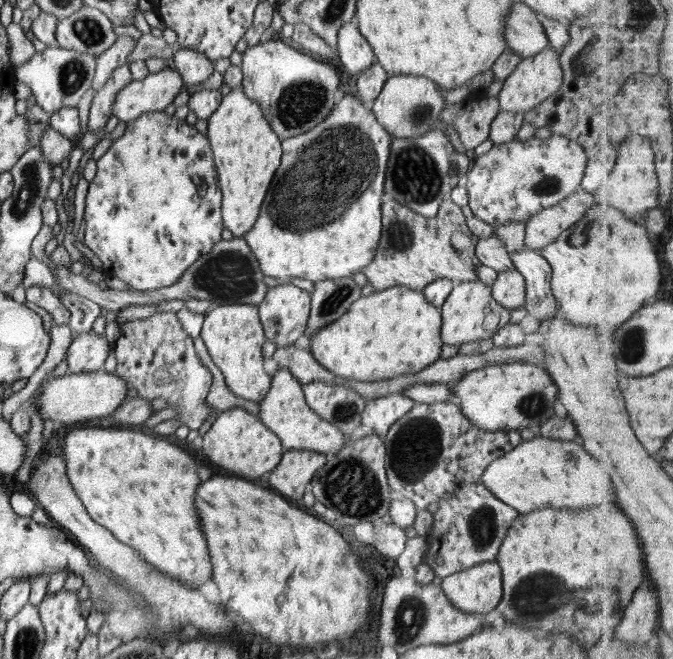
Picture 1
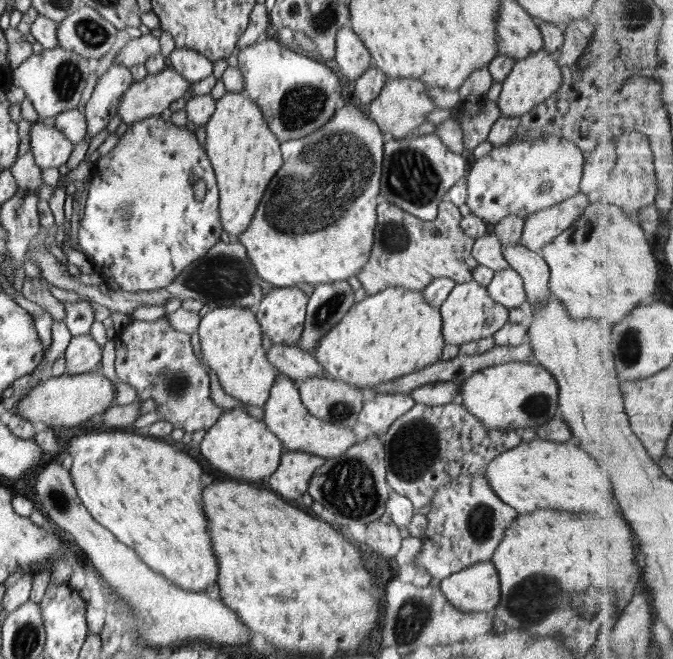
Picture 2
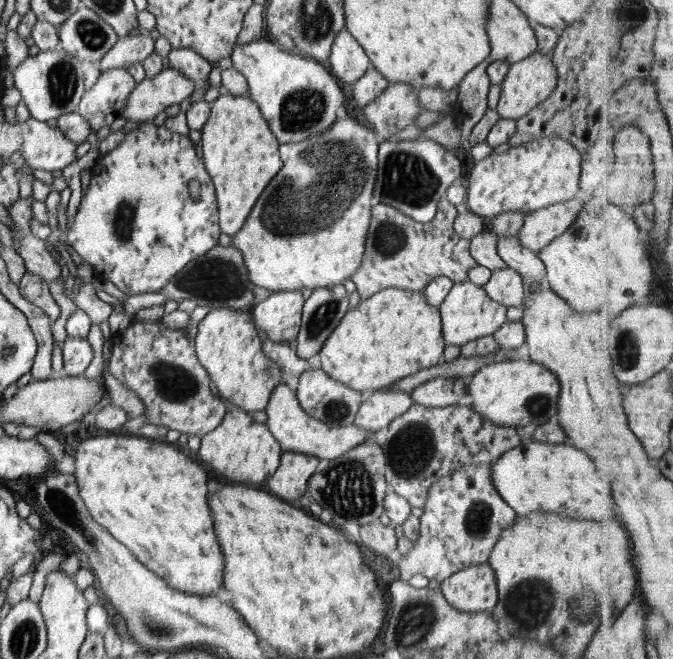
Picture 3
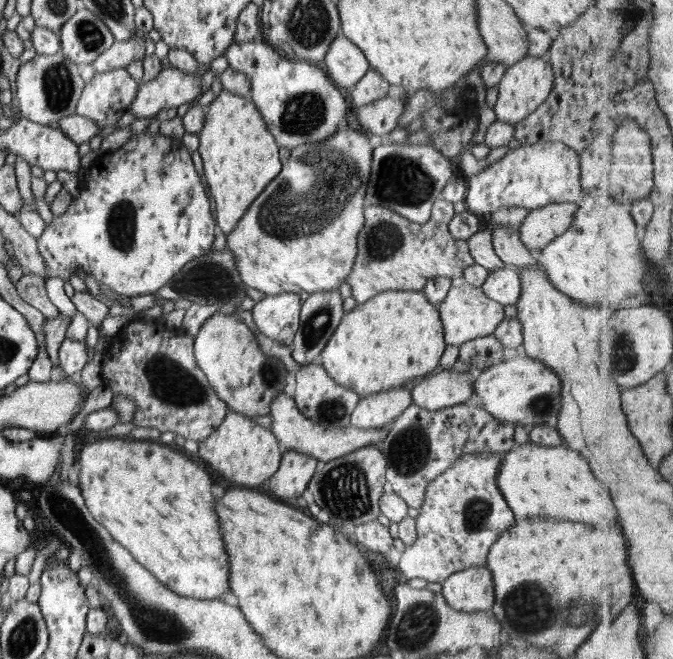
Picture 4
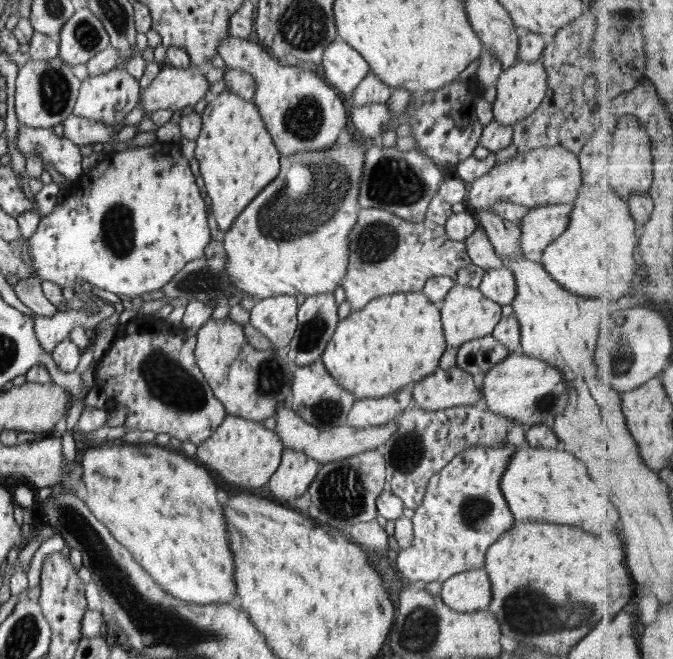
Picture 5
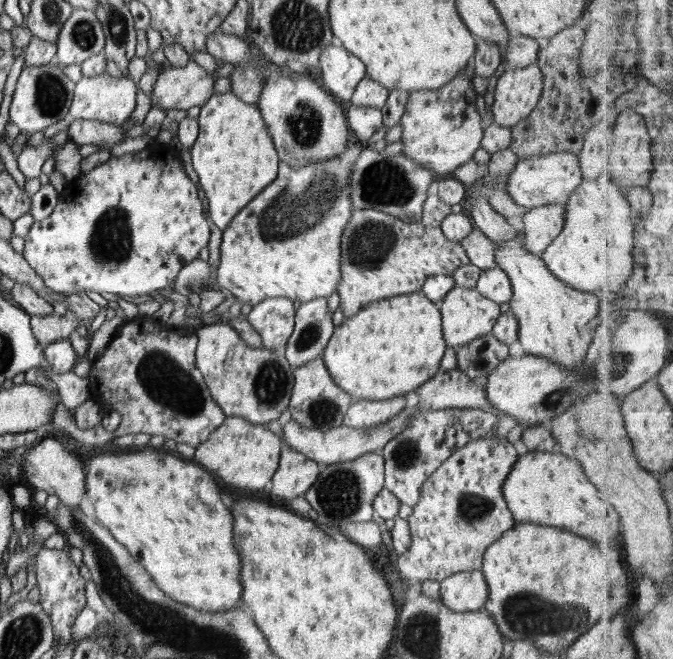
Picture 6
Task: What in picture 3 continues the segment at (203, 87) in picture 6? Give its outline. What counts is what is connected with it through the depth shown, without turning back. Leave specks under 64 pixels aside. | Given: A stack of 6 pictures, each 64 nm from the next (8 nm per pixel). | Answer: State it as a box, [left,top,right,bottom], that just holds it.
[124,69,197,122]

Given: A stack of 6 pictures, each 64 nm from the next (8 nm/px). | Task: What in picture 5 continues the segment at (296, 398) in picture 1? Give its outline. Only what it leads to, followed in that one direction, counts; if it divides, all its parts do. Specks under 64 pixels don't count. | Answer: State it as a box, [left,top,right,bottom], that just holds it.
[274,403,398,465]

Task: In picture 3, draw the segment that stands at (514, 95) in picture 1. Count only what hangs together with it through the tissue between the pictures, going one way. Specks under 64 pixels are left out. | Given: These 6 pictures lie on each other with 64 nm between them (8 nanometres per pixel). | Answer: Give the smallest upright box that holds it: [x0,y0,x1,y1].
[495,51,558,121]

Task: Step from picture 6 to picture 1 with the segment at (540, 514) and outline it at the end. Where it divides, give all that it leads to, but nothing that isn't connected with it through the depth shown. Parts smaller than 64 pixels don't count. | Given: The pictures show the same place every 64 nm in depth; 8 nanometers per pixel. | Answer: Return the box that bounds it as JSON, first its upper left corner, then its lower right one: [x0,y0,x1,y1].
[481,437,618,512]

